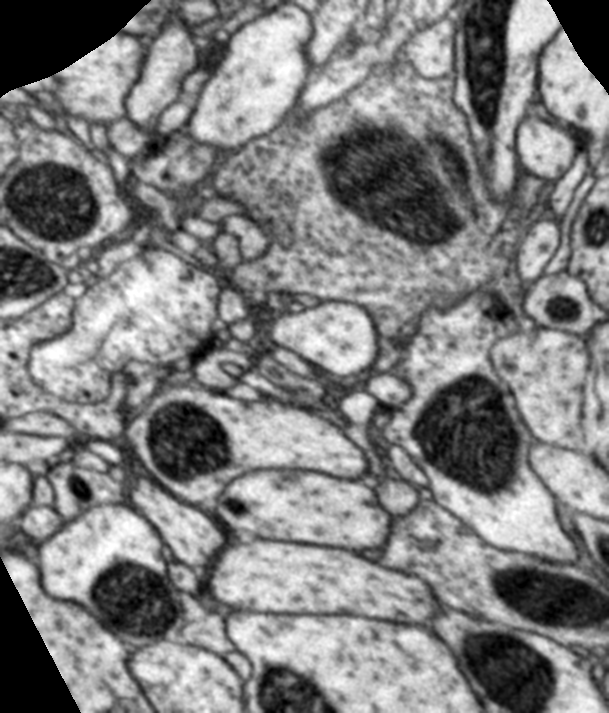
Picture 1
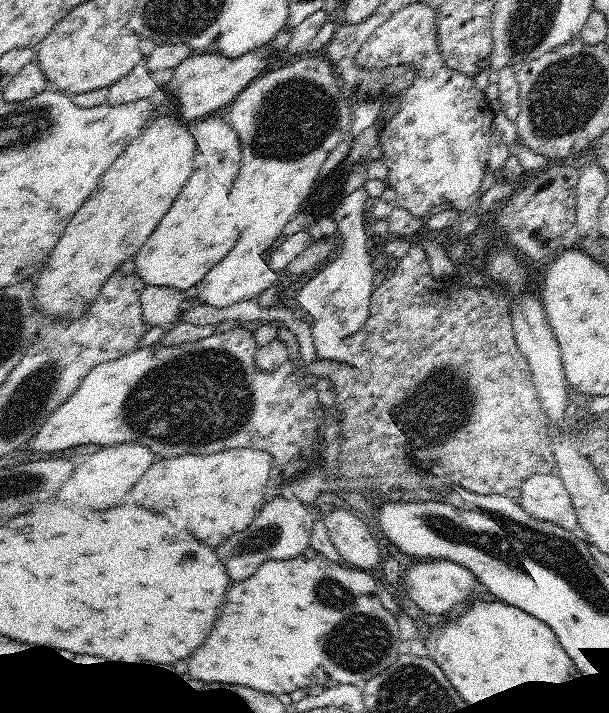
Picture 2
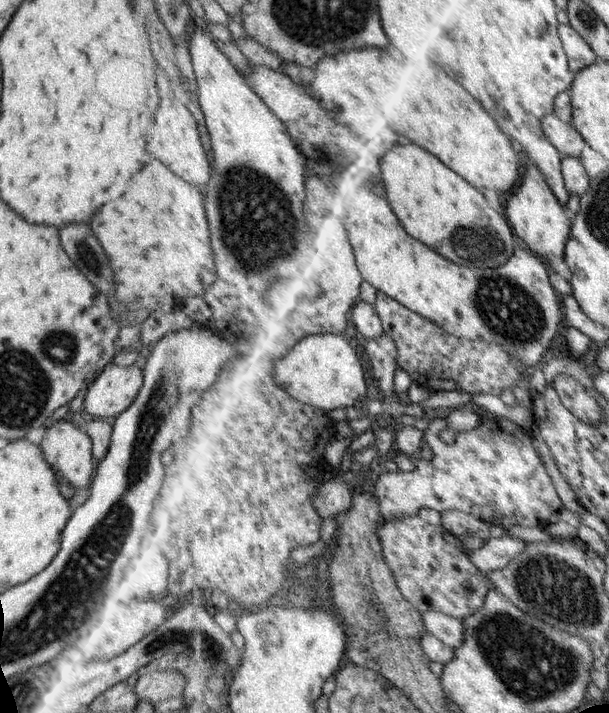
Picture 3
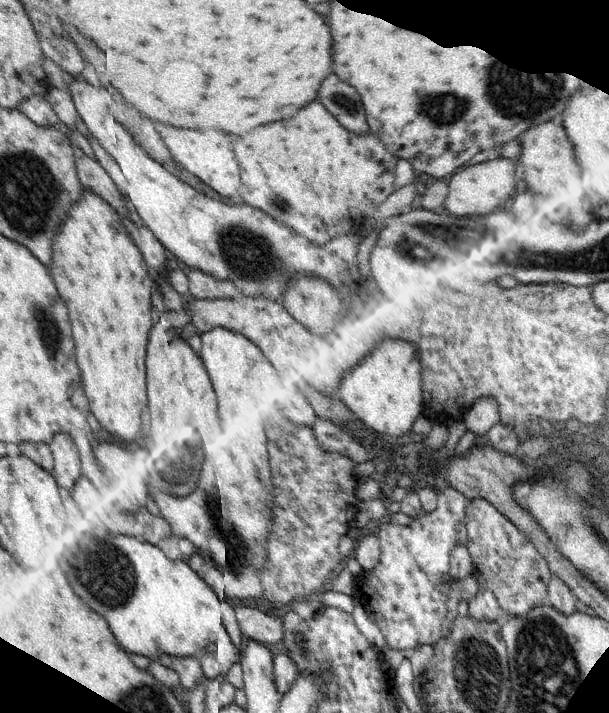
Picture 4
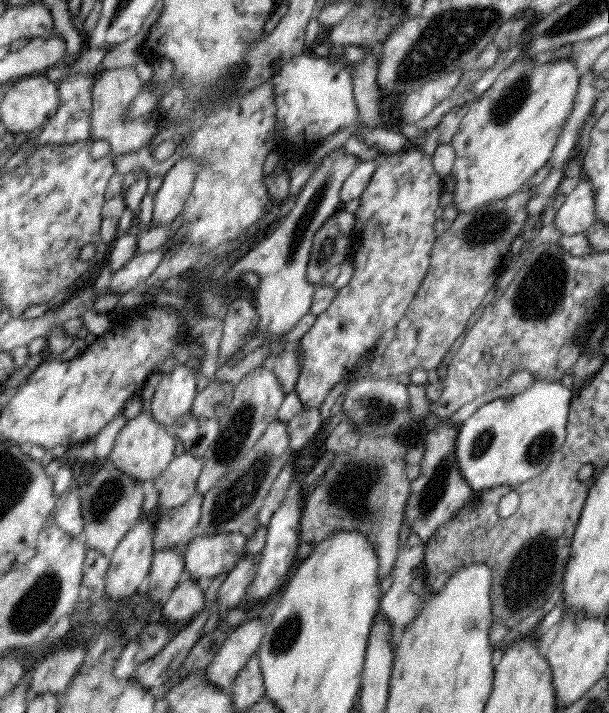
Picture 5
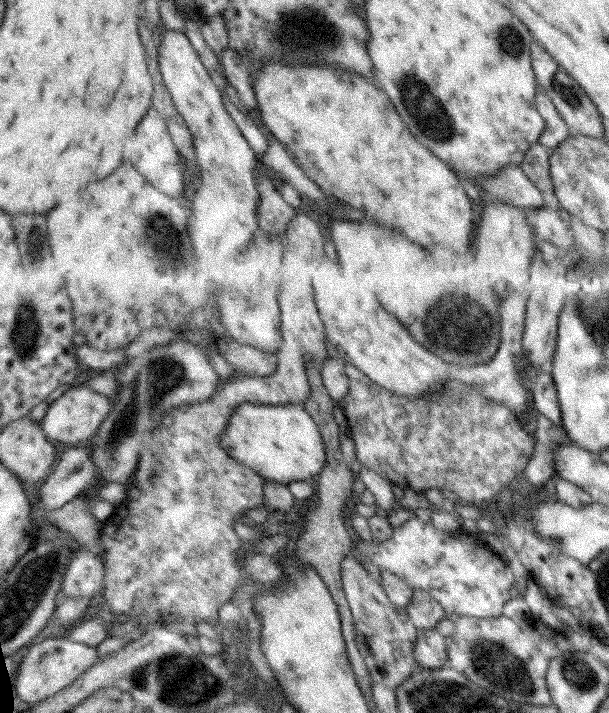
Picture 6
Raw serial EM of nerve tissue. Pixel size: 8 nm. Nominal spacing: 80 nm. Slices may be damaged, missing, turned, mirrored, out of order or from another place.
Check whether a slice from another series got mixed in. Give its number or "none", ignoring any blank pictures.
5

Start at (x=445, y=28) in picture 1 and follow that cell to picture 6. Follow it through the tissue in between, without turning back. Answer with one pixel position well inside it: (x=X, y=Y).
(x=85, y=572)

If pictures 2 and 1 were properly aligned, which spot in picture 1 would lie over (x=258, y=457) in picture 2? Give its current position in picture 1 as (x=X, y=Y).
(x=498, y=356)

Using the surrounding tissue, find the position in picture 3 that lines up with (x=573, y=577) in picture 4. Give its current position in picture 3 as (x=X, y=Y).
(x=417, y=634)

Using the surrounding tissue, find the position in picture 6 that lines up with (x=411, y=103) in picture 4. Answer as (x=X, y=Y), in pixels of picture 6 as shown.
(x=32, y=318)

